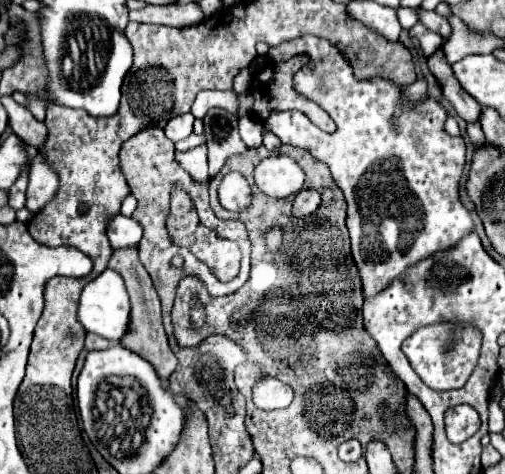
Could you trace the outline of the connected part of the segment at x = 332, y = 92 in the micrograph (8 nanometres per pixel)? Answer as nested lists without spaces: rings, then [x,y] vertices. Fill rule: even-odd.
[[[311,34],[295,38],[281,46],[281,54],[285,54],[283,50],[289,48],[309,54],[309,62],[295,76],[295,90],[301,96],[307,96],[307,100],[325,108],[329,116],[337,122],[337,132],[325,134],[319,128],[313,128],[309,118],[301,112],[273,112],[267,124],[271,132],[281,138],[283,144],[303,148],[317,162],[327,164],[335,184],[345,192],[351,250],[355,264],[361,272],[363,294],[365,298],[369,298],[381,292],[393,278],[401,276],[407,266],[417,264],[421,258],[433,252],[453,246],[459,238],[473,232],[471,216],[459,200],[459,178],[465,164],[465,142],[461,136],[449,136],[445,132],[443,124],[449,114],[433,98],[425,98],[409,110],[403,110],[397,128],[393,128],[389,124],[389,118],[393,116],[395,106],[399,106],[401,102],[403,88],[385,76],[375,76],[367,80],[355,78],[347,56],[339,48],[335,48],[335,44],[331,44],[327,38]]]

